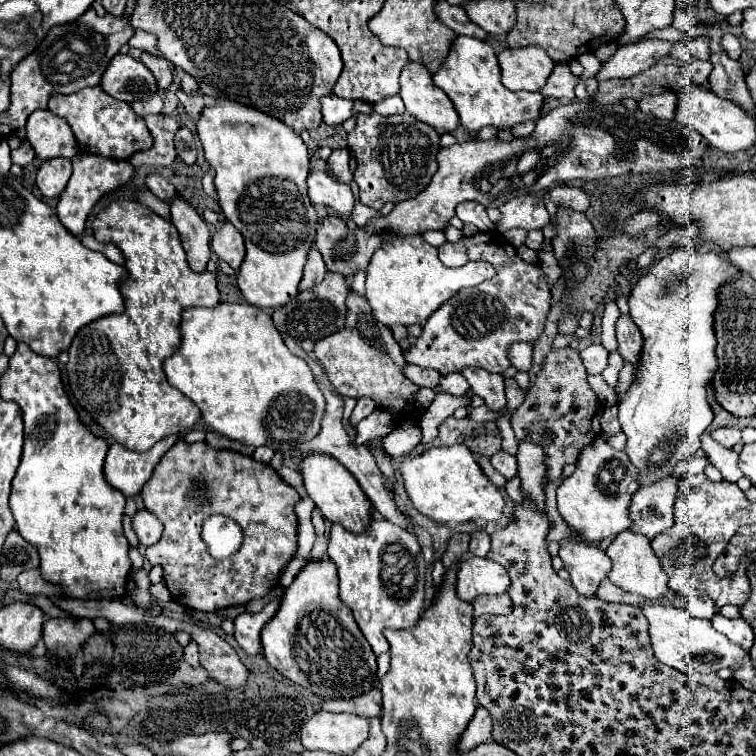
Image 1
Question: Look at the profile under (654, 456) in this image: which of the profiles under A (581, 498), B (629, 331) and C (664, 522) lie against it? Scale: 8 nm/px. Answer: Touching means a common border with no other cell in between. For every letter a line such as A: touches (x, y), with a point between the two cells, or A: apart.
A: touches (634, 466)
B: touches (642, 341)
C: touches (656, 481)

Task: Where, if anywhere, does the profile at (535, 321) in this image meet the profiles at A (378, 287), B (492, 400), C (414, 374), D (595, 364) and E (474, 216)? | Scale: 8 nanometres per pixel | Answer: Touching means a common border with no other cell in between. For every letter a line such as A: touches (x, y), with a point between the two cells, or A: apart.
A: touches (462, 287)
B: touches (482, 368)
C: touches (425, 367)
D: apart
E: touches (487, 231)

